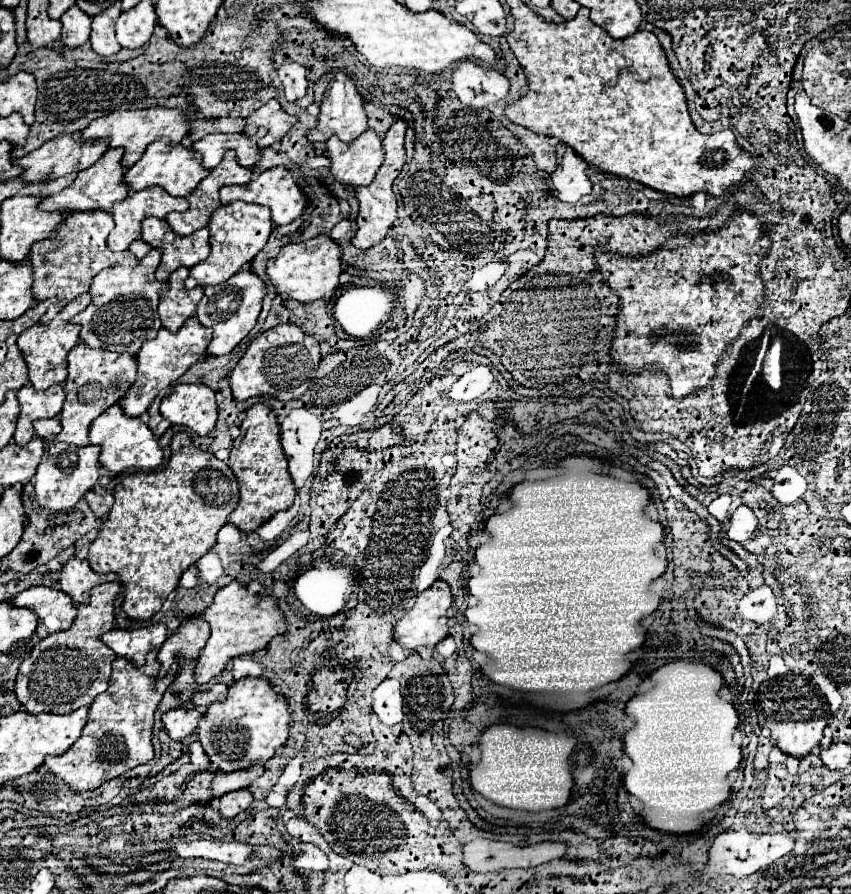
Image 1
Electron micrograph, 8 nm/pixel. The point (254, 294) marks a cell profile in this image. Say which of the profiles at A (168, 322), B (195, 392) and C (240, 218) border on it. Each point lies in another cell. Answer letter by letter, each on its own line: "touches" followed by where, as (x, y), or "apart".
A: touches (198, 301)
B: apart
C: touches (222, 281)

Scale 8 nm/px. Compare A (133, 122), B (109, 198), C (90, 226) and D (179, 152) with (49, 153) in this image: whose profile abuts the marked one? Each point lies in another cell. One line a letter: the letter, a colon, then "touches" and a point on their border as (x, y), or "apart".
A: touches (93, 141)
B: touches (93, 163)
C: apart
D: apart

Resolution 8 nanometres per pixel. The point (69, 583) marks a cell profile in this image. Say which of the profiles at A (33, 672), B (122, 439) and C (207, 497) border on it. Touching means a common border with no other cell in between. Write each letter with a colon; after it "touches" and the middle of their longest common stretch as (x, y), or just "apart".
A: touches (93, 588)
B: apart
C: touches (102, 572)

